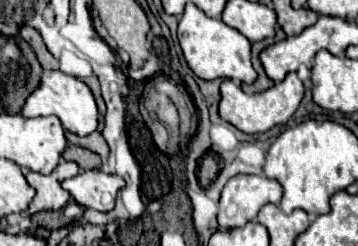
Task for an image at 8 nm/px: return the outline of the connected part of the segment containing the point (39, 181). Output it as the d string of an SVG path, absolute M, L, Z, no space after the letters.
M62 160L62 164L58 164L58 168L50 176L26 172L28 184L36 188L36 196L32 204L28 206L28 210L25 211L26 216L32 216L40 211L60 210L66 206L66 202L70 200L70 194L62 190L60 184L64 178L70 176L68 172L78 172L78 166L66 160Z

